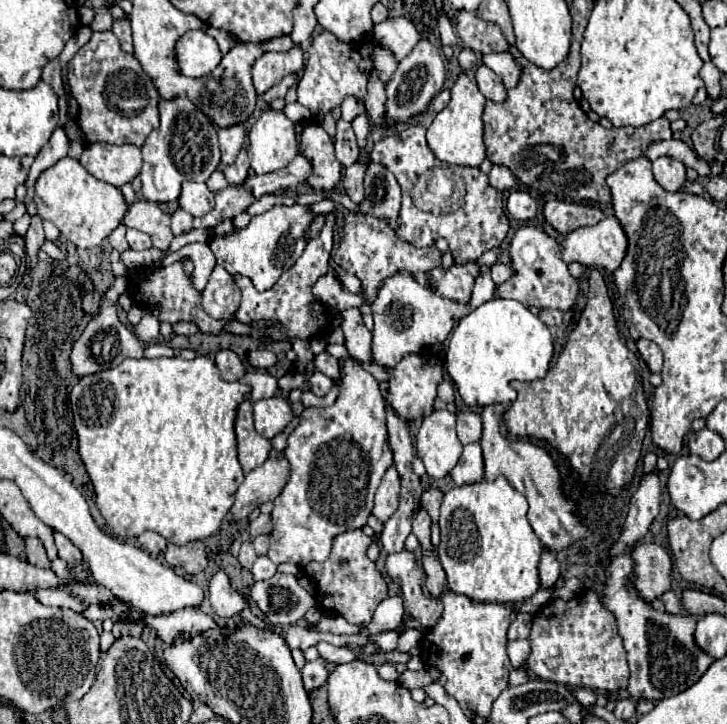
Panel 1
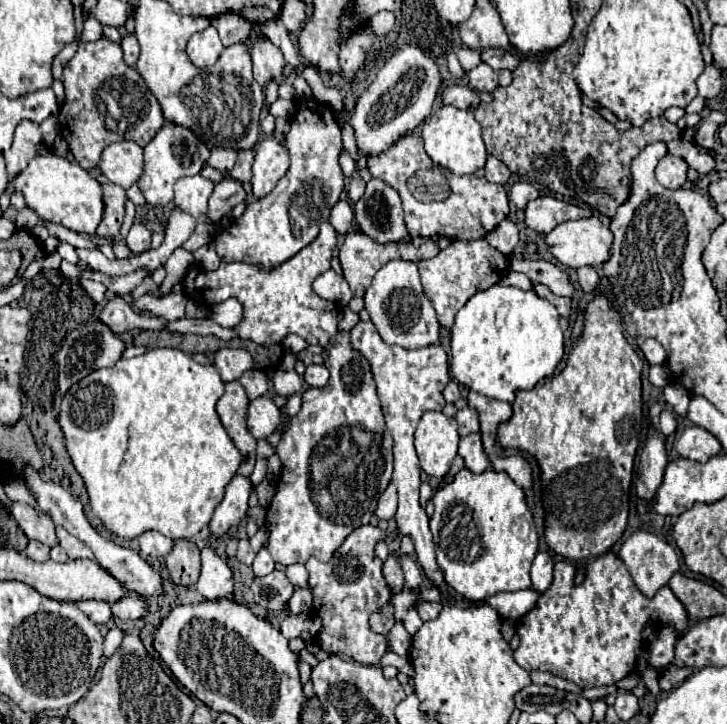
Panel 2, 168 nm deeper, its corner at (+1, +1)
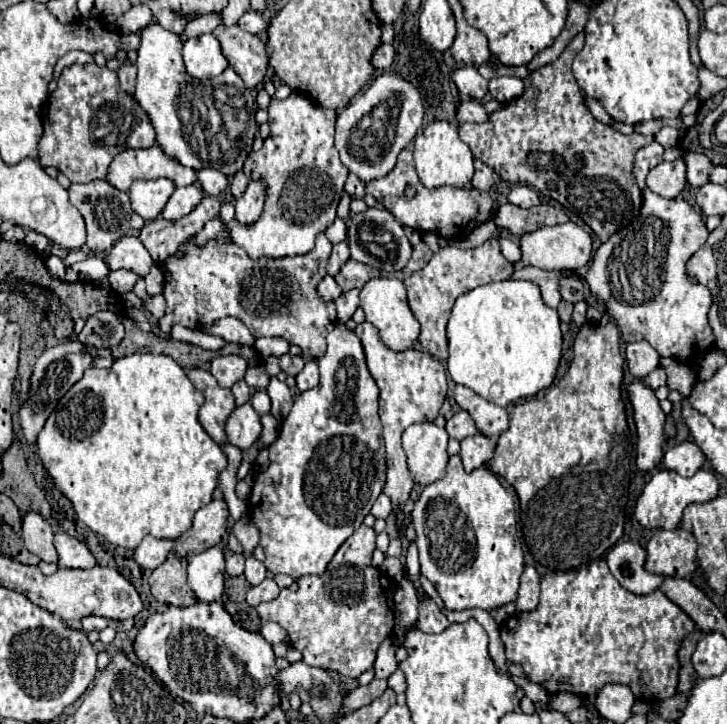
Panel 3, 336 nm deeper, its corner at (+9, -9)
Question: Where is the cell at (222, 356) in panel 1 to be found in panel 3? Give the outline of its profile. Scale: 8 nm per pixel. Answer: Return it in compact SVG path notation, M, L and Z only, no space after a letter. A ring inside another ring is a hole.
M226 355L216 357L212 361L212 375L216 377L220 387L232 387L236 381L240 381L246 373L246 361L240 355Z

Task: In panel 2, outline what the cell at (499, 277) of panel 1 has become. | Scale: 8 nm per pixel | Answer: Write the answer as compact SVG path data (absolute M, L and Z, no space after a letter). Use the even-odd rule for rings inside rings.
M512 255L510 257L510 271L518 271L518 273L528 275L532 281L546 285L554 295L572 297L572 293L574 293L574 287L568 279L568 275L548 261L542 261L542 259L522 259L522 261L518 261Z

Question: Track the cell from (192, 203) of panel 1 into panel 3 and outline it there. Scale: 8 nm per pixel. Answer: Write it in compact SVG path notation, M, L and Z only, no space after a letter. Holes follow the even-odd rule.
M188 185L188 187L176 187L172 197L168 199L162 217L164 219L182 219L184 215L188 215L204 197L204 191L196 185Z

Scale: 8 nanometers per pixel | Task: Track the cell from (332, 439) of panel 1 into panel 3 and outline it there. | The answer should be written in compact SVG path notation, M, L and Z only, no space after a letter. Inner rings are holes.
M338 323L328 333L328 347L320 365L318 387L296 397L288 417L282 421L276 441L268 447L270 465L258 473L248 497L248 513L260 529L260 547L266 553L266 567L272 573L286 573L292 579L322 575L338 547L362 525L372 503L386 483L386 459L382 423L378 417L378 385L366 367L360 339Z

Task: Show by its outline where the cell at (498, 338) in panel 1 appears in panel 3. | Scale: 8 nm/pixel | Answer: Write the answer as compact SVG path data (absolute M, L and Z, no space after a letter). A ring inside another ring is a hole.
M504 279L462 293L448 321L448 373L480 397L506 407L552 385L560 357L558 311L542 301L540 287L524 279Z

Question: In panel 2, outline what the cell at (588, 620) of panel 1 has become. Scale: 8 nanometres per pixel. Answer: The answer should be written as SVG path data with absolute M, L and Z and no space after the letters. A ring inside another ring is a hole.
M612 551L592 559L592 563L586 563L586 569L588 575L584 583L574 585L576 565L570 565L570 561L560 561L554 565L554 581L550 589L542 593L536 607L516 623L520 647L514 651L514 659L526 671L550 671L562 679L574 681L580 687L612 685L634 671L638 651L642 649L640 631L646 625L646 621L654 619L656 623L674 623L678 635L682 635L682 631L688 625L688 615L682 603L674 597L674 593L668 587L662 587L654 595L654 599L646 599L634 585L626 565Z

